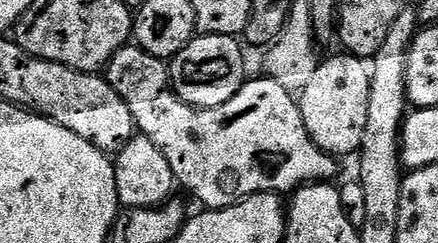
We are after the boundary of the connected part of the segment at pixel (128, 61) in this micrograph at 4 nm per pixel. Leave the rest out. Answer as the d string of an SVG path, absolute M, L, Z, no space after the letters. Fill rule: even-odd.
M129 43L112 56L106 66L106 80L114 91L130 107L130 115L136 120L137 130L149 137L166 155L170 171L174 171L176 185L193 193L201 201L205 210L225 209L253 197L256 193L291 194L293 191L313 183L328 183L336 173L337 158L322 151L310 139L306 123L302 119L300 102L293 90L282 87L272 77L260 75L257 81L245 80L234 99L222 103L222 107L199 109L187 105L176 90L170 87L168 65L135 43Z

